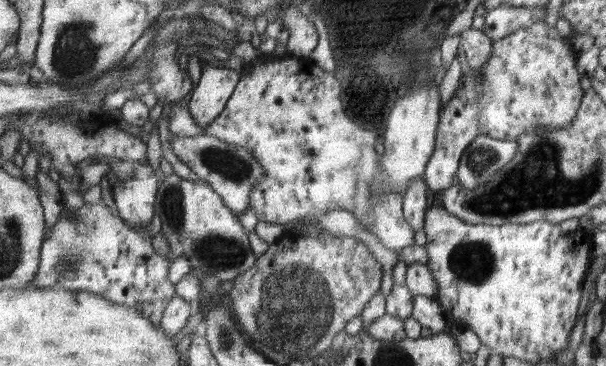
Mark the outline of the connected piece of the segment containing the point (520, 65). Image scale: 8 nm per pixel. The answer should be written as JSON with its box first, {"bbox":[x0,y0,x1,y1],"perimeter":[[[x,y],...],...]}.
{"bbox":[424,20,583,204],"perimeter":[[[545,20],[535,22],[531,26],[525,26],[517,32],[493,41],[493,50],[489,54],[489,60],[485,62],[483,72],[475,72],[469,68],[467,74],[461,78],[463,87],[457,88],[455,94],[449,98],[449,102],[441,110],[441,126],[438,127],[437,146],[434,154],[430,156],[426,164],[424,177],[430,191],[430,200],[441,204],[441,197],[446,190],[450,190],[457,180],[459,163],[462,160],[463,151],[478,138],[479,135],[489,135],[499,140],[517,140],[523,133],[531,133],[535,127],[547,125],[547,127],[565,127],[571,123],[579,112],[579,103],[583,102],[583,88],[579,84],[579,72],[577,72],[577,52],[569,40],[565,42],[559,30],[549,26]]]}

